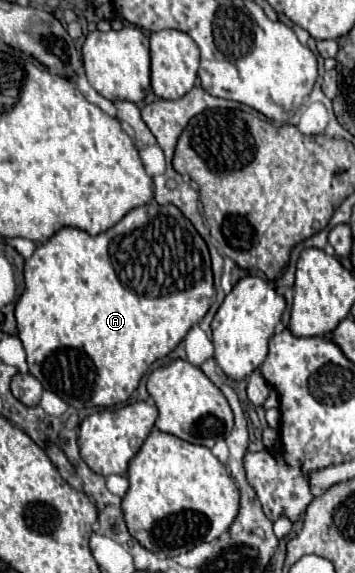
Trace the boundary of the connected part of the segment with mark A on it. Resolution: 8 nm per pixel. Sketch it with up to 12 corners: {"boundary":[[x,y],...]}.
{"boundary":[[174,205],[26,259],[28,369],[128,401],[216,297]]}

